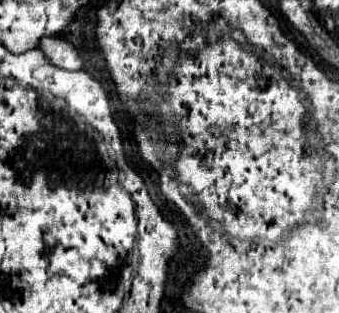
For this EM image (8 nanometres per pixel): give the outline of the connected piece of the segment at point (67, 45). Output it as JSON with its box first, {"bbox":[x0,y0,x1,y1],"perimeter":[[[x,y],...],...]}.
{"bbox":[40,36,82,70],"perimeter":[[[54,36],[54,38],[42,38],[40,48],[44,50],[44,54],[50,58],[52,64],[64,68],[64,70],[80,70],[82,68],[82,58],[78,54],[78,50],[74,48],[72,42]]]}

